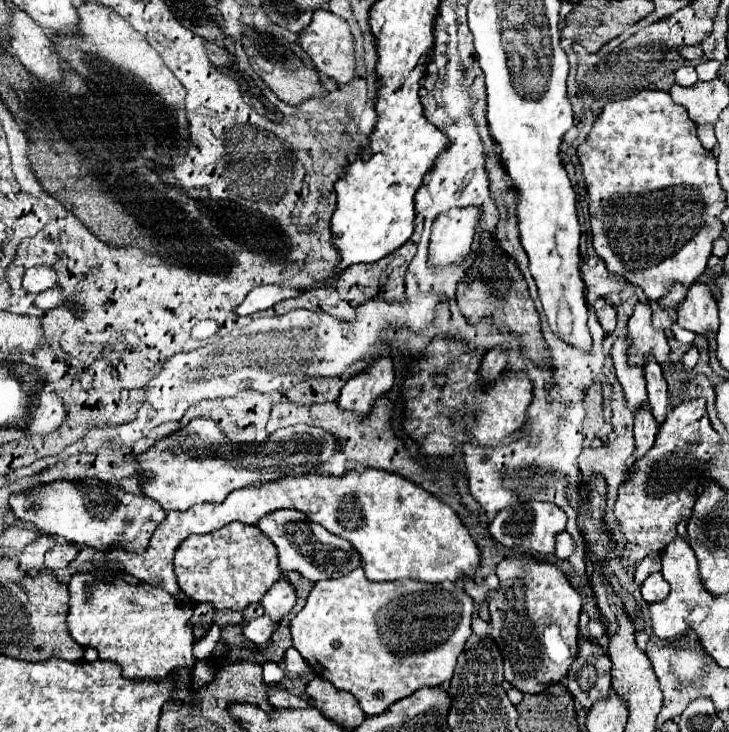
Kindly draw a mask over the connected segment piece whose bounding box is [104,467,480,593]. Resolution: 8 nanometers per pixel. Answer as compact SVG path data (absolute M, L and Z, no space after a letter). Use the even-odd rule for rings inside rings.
M374 467L348 471L346 475L304 475L270 481L260 487L242 487L232 491L224 503L196 505L188 511L172 511L154 529L150 545L144 553L108 551L106 563L120 563L122 569L146 583L160 583L170 593L180 587L174 575L176 547L192 533L210 533L214 523L242 521L254 525L256 519L276 509L298 509L308 519L320 523L330 533L348 539L362 557L362 567L370 581L418 579L428 583L456 581L458 577L472 575L480 563L480 553L464 527L458 513L442 499L428 493L424 487L396 473Z

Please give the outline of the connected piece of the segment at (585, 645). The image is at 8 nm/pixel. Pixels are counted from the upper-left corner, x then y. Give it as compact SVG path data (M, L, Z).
M580 637L578 655L566 675L566 689L586 709L590 709L596 699L608 697L610 659L594 639Z

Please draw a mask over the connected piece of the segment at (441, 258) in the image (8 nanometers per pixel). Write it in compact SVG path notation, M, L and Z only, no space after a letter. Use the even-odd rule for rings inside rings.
M450 209L442 213L432 227L430 263L436 267L452 265L468 257L478 221L478 209Z

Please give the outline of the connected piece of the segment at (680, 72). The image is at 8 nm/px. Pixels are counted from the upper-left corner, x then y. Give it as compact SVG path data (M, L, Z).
M684 65L684 67L678 67L676 69L676 83L678 85L690 87L696 81L698 81L698 77L696 77L696 69L692 65Z

